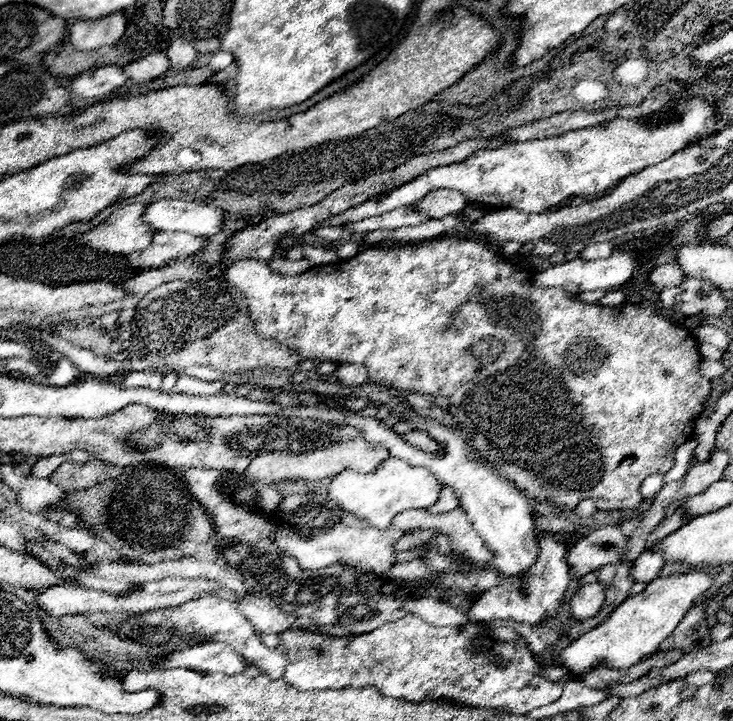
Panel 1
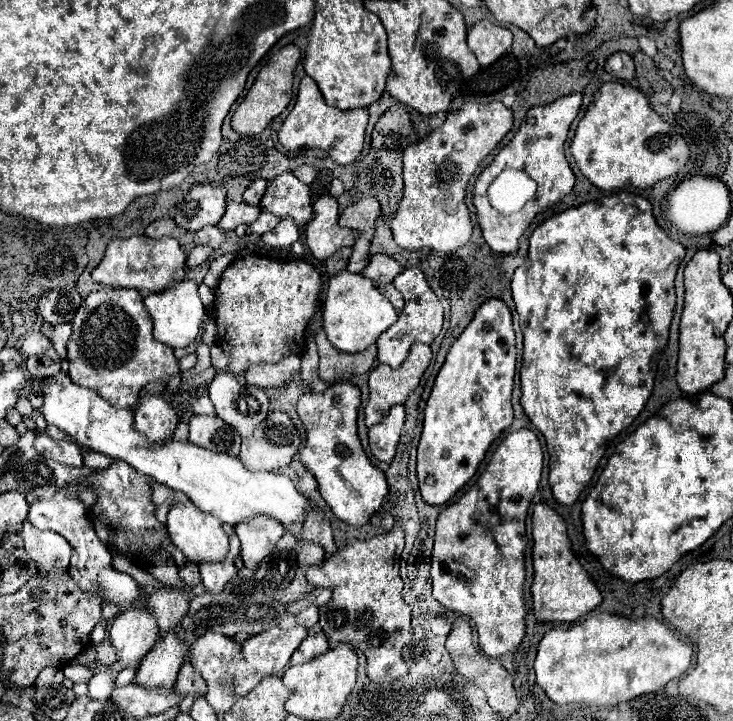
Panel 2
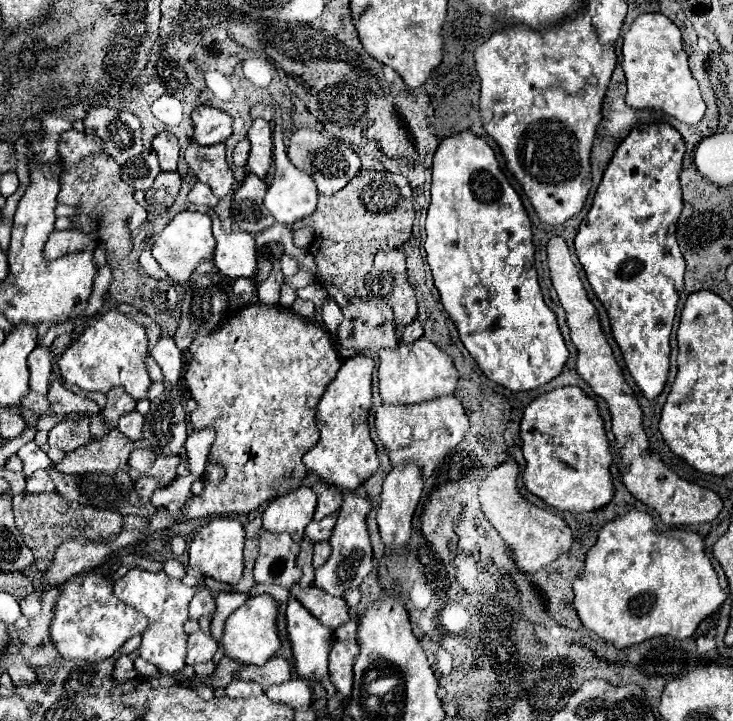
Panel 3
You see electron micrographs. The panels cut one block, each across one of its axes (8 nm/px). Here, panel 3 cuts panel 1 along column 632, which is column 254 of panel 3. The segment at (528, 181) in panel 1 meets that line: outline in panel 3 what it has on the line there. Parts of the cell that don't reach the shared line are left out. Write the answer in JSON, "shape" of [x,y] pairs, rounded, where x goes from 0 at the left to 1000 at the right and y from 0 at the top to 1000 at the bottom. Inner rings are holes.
{"shape":[[[349,164],[338,180],[338,194],[344,200],[336,236],[360,247],[371,230],[371,178],[360,164]]]}

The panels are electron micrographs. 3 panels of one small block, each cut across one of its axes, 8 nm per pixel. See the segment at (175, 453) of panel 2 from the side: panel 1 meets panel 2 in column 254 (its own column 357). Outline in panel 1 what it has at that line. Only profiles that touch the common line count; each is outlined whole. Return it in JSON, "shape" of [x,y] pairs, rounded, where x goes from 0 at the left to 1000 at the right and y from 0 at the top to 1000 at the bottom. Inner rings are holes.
{"shape":[[[532,635],[532,644],[521,644],[513,655],[494,657],[486,652],[469,652],[456,660],[447,674],[447,688],[472,710],[499,721],[510,732],[529,732],[538,716],[548,707],[559,705],[587,705],[598,696],[603,674],[589,660],[584,649],[570,649],[559,644],[548,644],[548,638]]]}

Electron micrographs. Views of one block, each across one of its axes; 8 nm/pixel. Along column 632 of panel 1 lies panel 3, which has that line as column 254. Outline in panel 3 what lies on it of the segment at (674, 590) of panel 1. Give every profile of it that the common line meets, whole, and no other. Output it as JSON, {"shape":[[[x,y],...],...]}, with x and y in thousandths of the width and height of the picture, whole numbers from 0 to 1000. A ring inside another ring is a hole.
{"shape":[[[368,824],[341,827],[336,832],[336,838],[327,840],[308,860],[306,882],[303,882],[306,907],[319,913],[319,915],[336,918],[336,921],[360,921],[360,918],[366,918],[371,910],[377,910],[377,904],[385,896],[382,885],[379,885],[379,877],[377,877],[377,857],[379,857],[379,835]]]}

